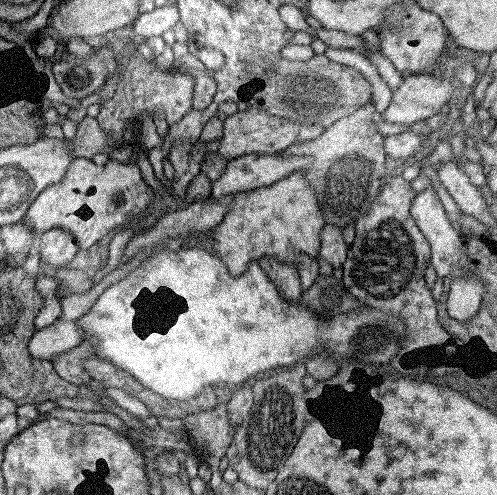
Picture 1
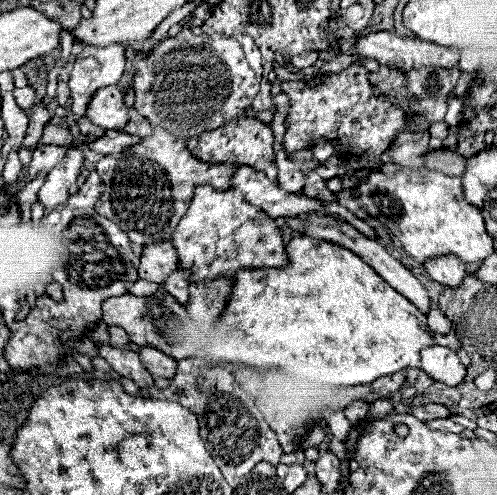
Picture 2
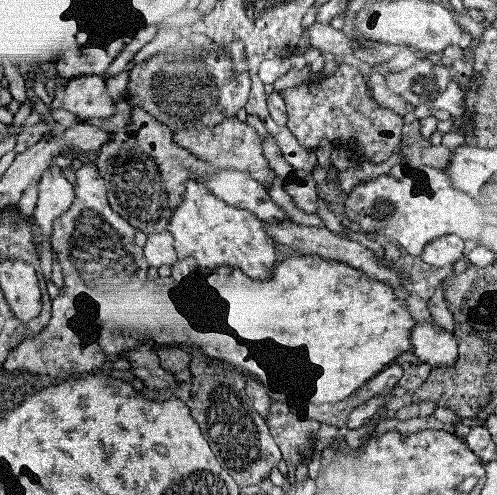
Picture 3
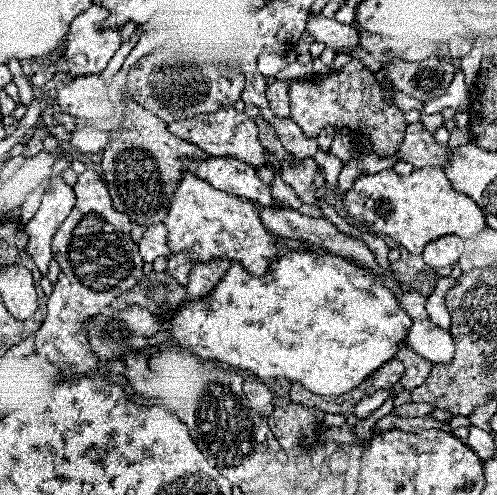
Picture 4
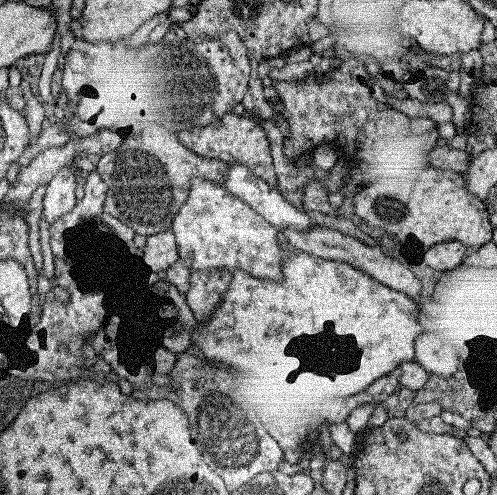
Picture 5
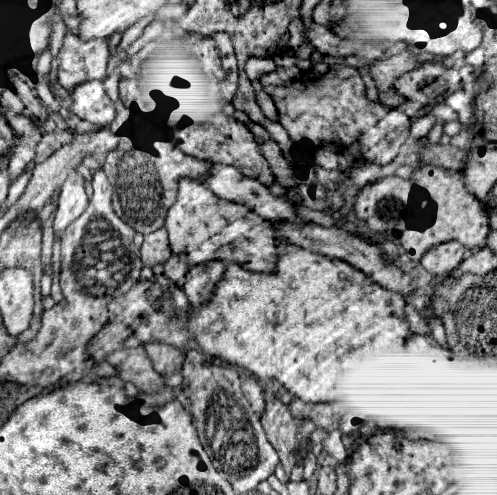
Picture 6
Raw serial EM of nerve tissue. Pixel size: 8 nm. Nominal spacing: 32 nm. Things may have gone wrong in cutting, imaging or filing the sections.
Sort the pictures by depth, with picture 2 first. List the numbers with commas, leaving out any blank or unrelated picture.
2, 5, 6, 3, 4, 1

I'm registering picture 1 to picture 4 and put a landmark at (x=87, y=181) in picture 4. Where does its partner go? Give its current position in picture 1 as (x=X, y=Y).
(x=399, y=188)

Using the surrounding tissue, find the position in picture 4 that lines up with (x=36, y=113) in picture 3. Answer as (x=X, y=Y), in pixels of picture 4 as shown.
(x=43, y=119)

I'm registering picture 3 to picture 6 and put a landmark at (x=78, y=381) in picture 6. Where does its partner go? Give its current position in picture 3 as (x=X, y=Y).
(x=87, y=374)

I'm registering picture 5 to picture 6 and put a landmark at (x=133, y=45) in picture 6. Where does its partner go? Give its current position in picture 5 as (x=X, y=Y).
(x=139, y=47)

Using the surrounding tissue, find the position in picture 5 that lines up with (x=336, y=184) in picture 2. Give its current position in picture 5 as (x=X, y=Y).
(x=341, y=199)

